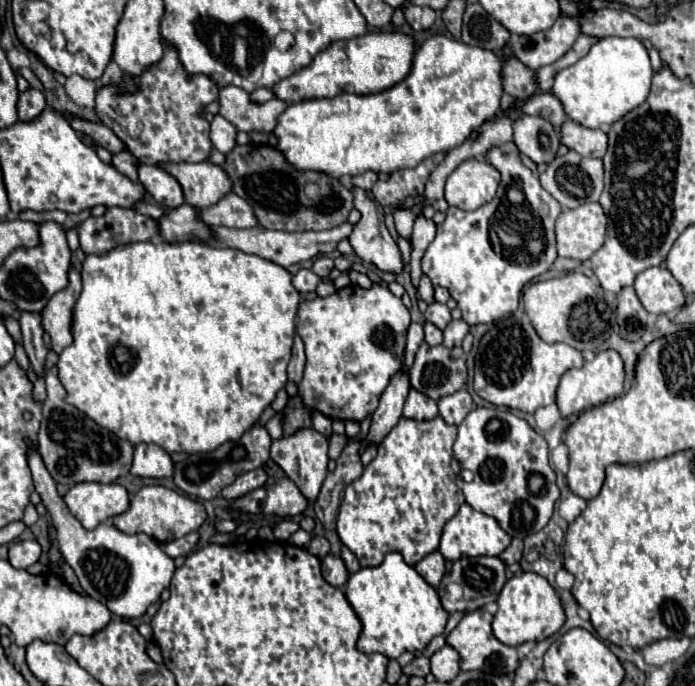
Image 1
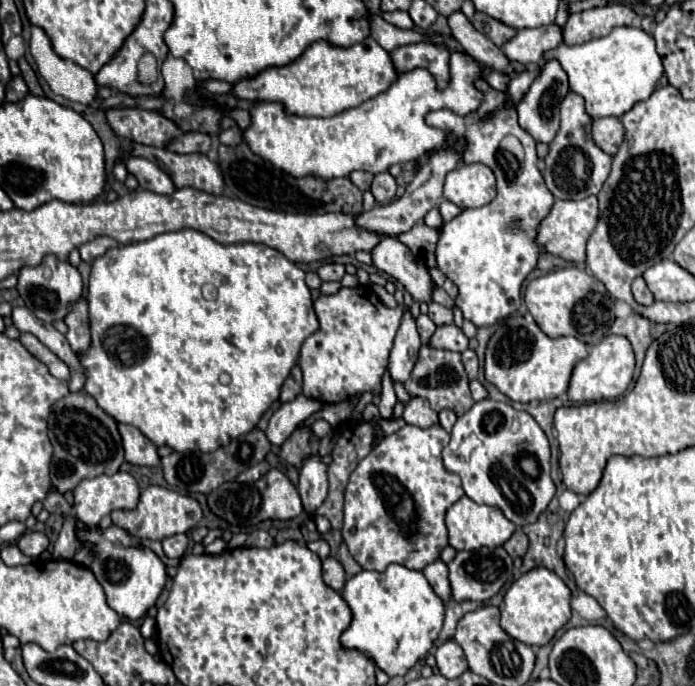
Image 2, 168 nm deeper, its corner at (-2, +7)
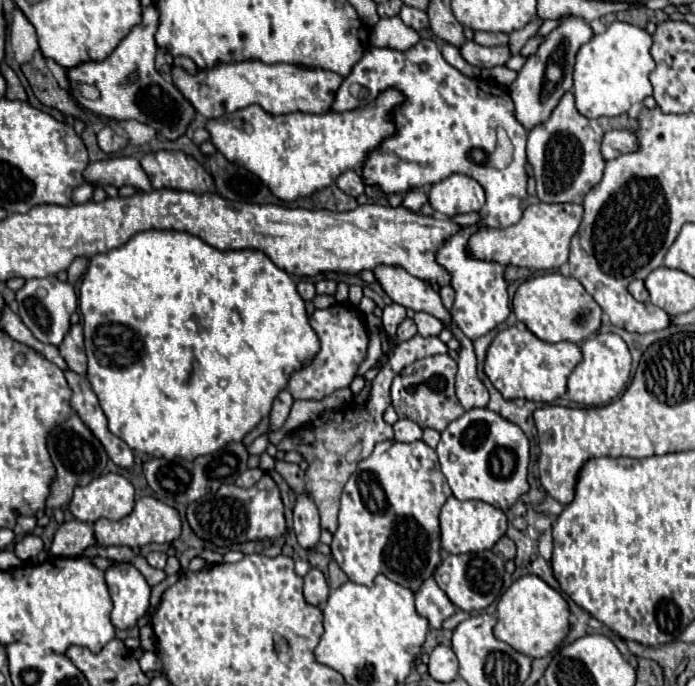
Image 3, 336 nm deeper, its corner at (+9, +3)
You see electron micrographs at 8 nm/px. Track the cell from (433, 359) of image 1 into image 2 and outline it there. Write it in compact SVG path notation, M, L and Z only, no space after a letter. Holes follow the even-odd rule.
M429 344L421 346L415 368L413 368L409 380L405 382L405 390L411 396L427 398L431 402L433 410L441 412L443 408L449 408L457 416L461 416L465 410L469 410L475 402L471 398L471 392L469 392L469 382L467 382L463 362L461 362L461 354L459 352L449 352L449 350L437 350L437 348L431 348Z

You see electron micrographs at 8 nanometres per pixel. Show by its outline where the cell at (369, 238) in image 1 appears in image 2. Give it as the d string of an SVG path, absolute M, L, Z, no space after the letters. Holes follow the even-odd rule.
M385 236L379 244L371 250L373 264L383 270L385 274L399 280L415 300L429 302L433 280L425 266L411 256L411 250L393 236Z

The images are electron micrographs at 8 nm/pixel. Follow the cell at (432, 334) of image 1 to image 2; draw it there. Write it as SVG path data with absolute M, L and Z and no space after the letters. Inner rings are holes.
M421 314L417 318L417 330L419 330L419 336L421 336L423 342L429 342L429 338L435 334L435 328L437 326L433 324L433 320L427 314Z

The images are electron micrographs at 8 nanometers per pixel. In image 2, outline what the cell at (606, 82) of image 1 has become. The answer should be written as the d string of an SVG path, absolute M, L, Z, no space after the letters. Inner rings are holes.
M637 26L613 28L607 36L583 42L579 46L561 44L551 50L569 76L571 92L585 98L585 110L591 118L623 116L637 102L647 100L663 74L661 58L655 50L655 40Z

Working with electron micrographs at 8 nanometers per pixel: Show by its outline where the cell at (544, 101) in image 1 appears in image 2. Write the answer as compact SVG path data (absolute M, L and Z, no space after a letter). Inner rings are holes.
M569 92L563 98L559 106L559 116L561 116L561 130L557 132L555 140L549 144L551 150L545 156L543 178L555 198L581 200L601 190L603 182L607 180L611 172L611 158L601 148L597 148L595 142L591 140L591 134L589 134L591 116L585 112L583 98L579 94Z

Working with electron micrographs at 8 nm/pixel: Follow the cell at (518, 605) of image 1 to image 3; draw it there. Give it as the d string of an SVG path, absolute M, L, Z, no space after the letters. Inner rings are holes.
M538 576L518 578L498 602L498 624L494 636L530 658L544 658L556 650L570 630L568 602Z

